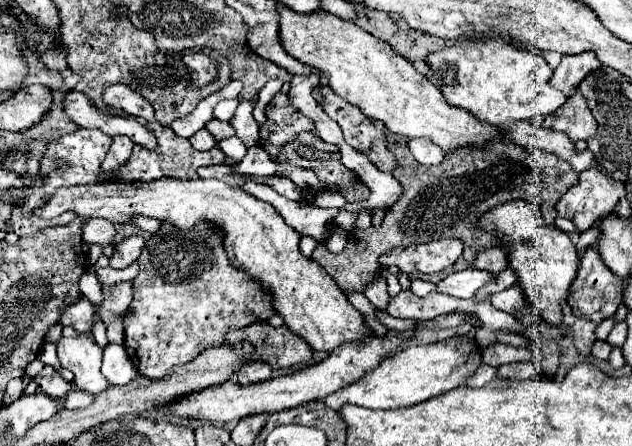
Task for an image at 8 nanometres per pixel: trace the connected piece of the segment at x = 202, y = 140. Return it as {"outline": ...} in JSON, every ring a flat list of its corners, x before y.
{"outline":[[199,129,189,141,191,141,191,145,193,145,197,151,209,151,209,149,217,147,215,137,213,137,207,129]]}

